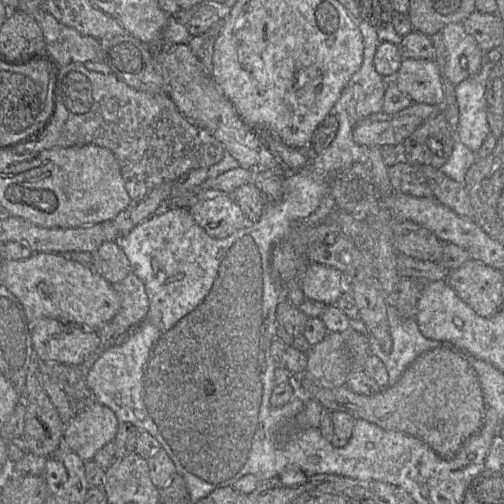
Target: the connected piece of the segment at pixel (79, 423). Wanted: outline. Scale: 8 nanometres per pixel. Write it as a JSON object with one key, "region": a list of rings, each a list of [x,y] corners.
{"region":[[[98,402],[76,414],[63,433],[63,445],[83,461],[93,461],[95,454],[114,441],[119,421],[108,406]]]}

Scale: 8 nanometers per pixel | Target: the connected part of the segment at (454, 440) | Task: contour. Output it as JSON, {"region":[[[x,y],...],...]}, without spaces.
{"region":[[[434,348],[422,353],[394,385],[370,396],[354,393],[346,385],[334,387],[305,371],[295,375],[299,381],[298,395],[304,396],[304,403],[314,398],[331,412],[346,412],[384,430],[418,438],[445,460],[454,458],[463,443],[483,425],[484,400],[477,374],[462,354],[450,348]]]}

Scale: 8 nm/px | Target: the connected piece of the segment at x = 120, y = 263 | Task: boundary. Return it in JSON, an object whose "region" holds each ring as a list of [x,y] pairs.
{"region":[[[105,241],[93,253],[93,269],[111,284],[131,273],[131,264],[117,241]]]}

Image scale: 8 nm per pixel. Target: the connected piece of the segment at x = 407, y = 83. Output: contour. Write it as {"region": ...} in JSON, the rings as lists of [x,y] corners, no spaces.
{"region":[[[403,59],[393,81],[412,102],[443,105],[442,78],[435,60]]]}

